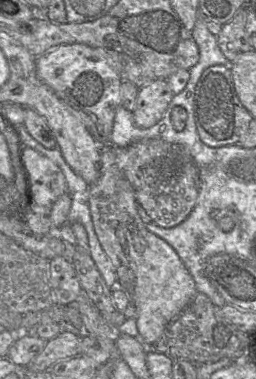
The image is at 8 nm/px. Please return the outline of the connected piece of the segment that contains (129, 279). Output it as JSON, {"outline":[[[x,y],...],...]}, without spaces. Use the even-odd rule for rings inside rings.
{"outline":[[[161,139],[143,140],[127,147],[109,143],[102,146],[100,176],[89,187],[90,215],[97,239],[116,272],[117,286],[129,293],[132,304],[135,274],[116,235],[119,224],[116,182],[119,179],[127,179],[130,182],[138,205],[152,223],[162,228],[173,228],[182,223],[196,205],[200,171],[184,147]]]}

